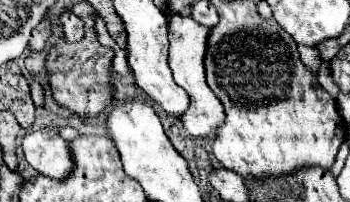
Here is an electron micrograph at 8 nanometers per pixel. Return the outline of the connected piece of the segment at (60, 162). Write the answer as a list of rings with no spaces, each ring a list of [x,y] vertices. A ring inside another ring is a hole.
[[[54,127],[44,131],[28,129],[22,137],[22,151],[28,165],[40,175],[62,179],[64,175],[68,175],[68,171],[72,171],[68,141],[64,141]]]

